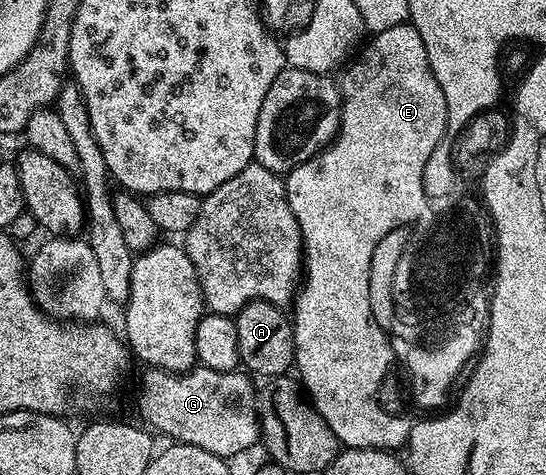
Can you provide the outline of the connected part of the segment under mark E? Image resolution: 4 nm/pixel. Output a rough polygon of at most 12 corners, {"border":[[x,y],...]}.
{"border":[[414,25],[342,70],[285,177],[294,368],[340,446],[399,451],[366,271],[449,128]]}

